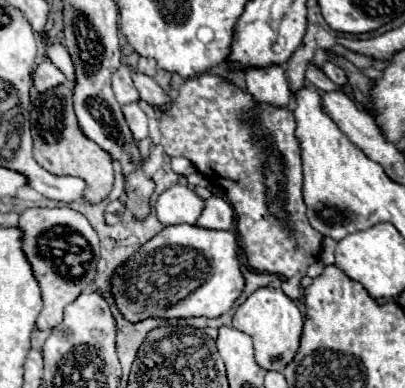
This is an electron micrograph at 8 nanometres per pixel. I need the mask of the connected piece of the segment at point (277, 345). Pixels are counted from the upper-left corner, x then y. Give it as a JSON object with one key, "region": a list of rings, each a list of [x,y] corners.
{"region":[[[272,286],[258,288],[252,296],[246,298],[244,304],[238,306],[234,314],[234,328],[252,336],[256,362],[264,370],[282,372],[286,368],[286,364],[298,352],[302,326],[304,326],[304,316],[298,310],[298,306],[282,290],[276,290]]]}

